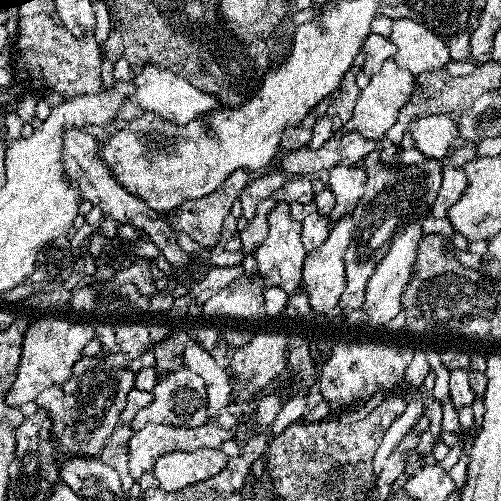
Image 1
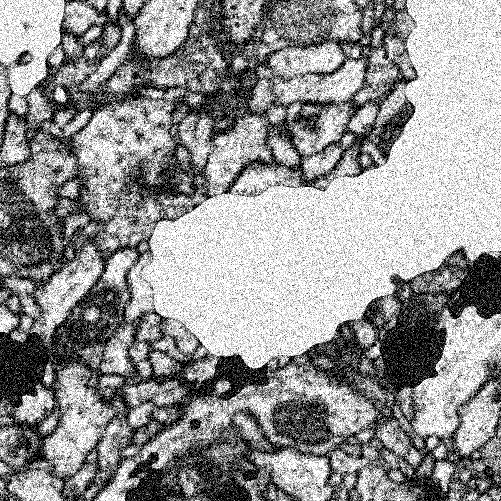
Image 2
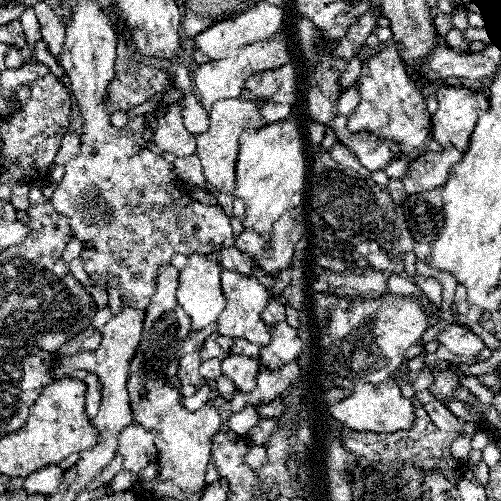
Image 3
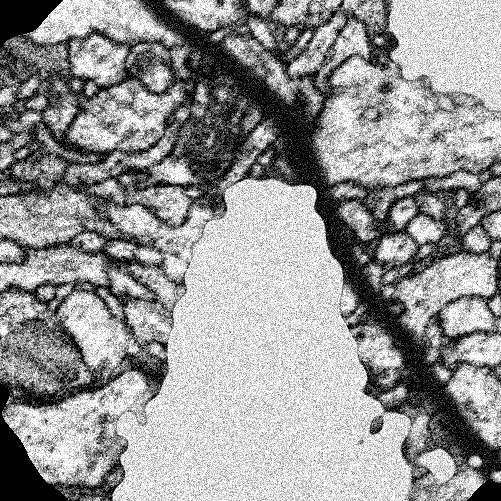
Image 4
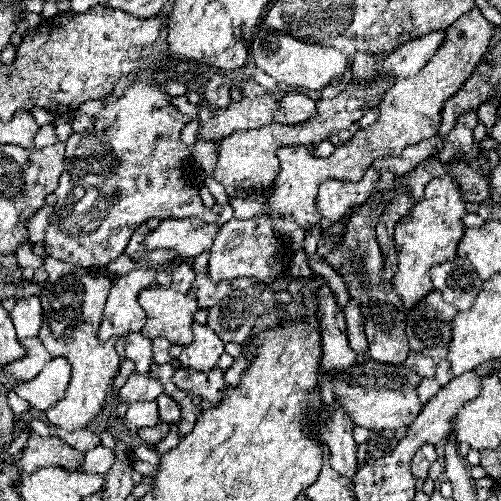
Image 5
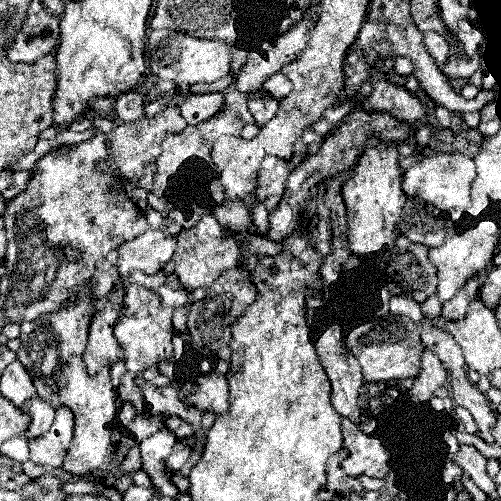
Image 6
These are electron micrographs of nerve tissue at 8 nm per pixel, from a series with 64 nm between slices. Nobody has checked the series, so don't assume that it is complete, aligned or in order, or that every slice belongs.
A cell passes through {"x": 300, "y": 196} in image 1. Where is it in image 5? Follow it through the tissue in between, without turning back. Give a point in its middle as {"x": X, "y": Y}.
{"x": 140, "y": 388}

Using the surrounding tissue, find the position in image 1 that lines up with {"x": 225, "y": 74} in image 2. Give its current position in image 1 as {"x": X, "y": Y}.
{"x": 271, "y": 447}

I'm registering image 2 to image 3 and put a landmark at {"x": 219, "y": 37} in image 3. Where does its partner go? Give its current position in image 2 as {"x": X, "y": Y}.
{"x": 285, "y": 61}

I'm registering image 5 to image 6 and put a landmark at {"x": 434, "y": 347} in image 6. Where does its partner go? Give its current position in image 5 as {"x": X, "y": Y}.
{"x": 437, "y": 408}

